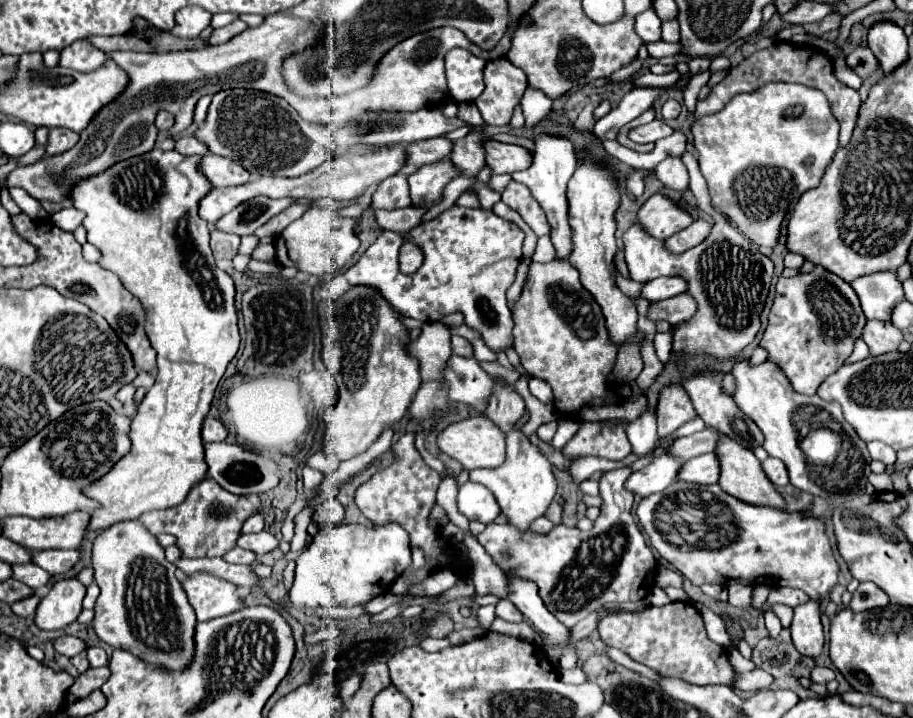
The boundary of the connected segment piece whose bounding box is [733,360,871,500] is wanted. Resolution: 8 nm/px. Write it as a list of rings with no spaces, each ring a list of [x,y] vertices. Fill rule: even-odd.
[[[747,360],[735,362],[733,376],[737,382],[737,390],[733,396],[735,404],[765,434],[763,448],[769,452],[769,456],[785,462],[789,480],[795,488],[809,492],[813,496],[819,496],[819,498],[827,498],[827,500],[857,496],[859,492],[865,490],[869,474],[871,474],[871,468],[869,468],[871,458],[869,458],[865,442],[843,420],[841,406],[837,402],[825,402],[819,396],[803,396],[803,394],[793,392],[787,376],[773,362],[763,362],[759,366],[749,366]],[[819,428],[829,428],[837,434],[847,434],[849,440],[843,440],[841,454],[835,458],[835,462],[831,466],[811,470],[799,444],[809,432],[819,430]]]

